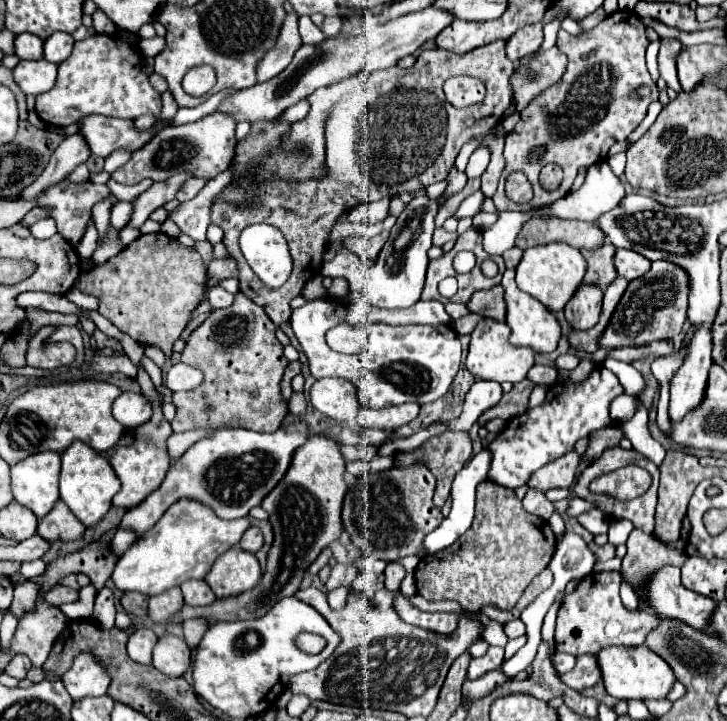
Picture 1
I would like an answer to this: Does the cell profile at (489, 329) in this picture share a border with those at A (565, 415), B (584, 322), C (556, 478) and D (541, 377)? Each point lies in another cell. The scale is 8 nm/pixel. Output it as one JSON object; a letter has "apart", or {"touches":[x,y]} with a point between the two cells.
{"A":"apart","B":"apart","C":"apart","D":{"touches":[529,369]}}

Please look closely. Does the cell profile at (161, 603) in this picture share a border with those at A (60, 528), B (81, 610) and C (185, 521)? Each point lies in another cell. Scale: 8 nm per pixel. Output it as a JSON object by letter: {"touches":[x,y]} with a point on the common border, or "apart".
{"A":"apart","B":"apart","C":{"touches":[164,590]}}

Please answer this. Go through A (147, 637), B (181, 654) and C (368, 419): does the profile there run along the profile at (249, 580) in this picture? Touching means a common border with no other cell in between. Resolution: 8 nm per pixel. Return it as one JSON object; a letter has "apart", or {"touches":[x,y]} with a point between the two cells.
{"A":"apart","B":"apart","C":"apart"}

